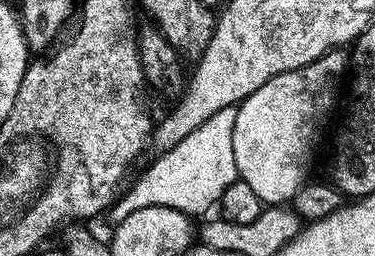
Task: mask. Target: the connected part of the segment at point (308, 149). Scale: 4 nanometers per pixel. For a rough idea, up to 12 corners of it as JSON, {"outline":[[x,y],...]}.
{"outline":[[346,51],[238,105],[233,160],[264,205],[308,183]]}

